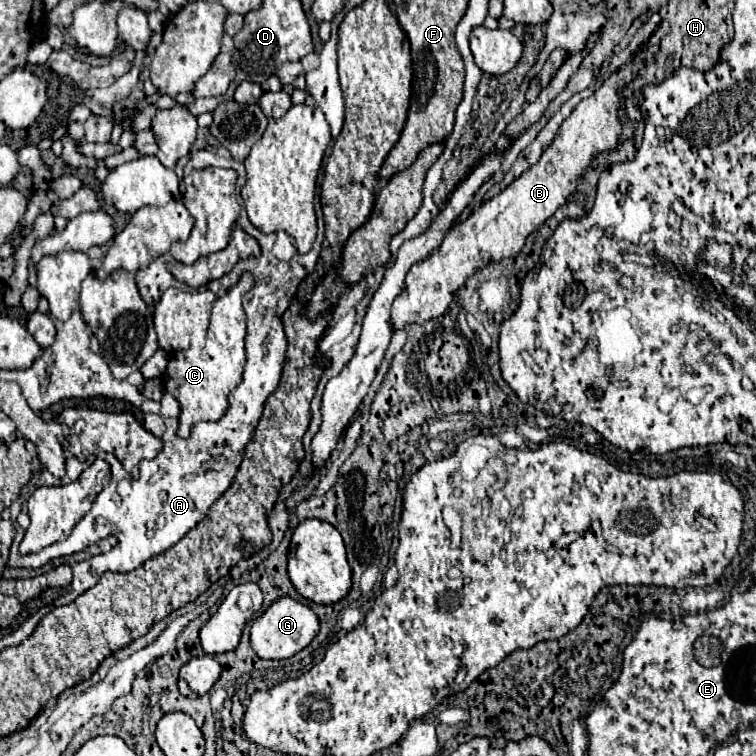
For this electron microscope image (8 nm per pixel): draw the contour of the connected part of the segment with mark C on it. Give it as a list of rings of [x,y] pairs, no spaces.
[[[244,272],[240,282],[232,286],[224,296],[214,302],[210,316],[210,328],[204,348],[188,348],[176,352],[164,372],[164,390],[170,392],[180,402],[180,428],[178,436],[188,438],[190,428],[202,420],[220,420],[228,410],[228,394],[242,380],[246,354],[244,354],[244,336],[246,336],[246,314],[242,310],[242,294],[254,286],[250,272]]]

